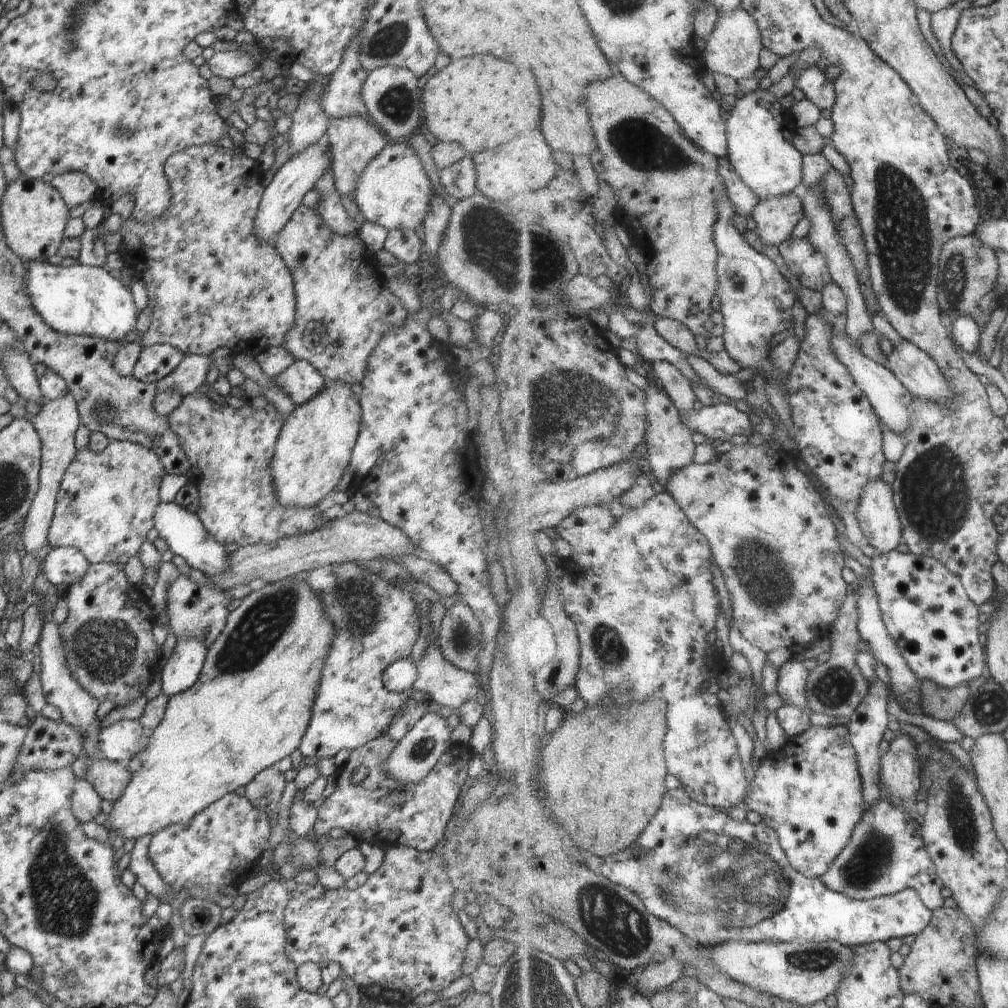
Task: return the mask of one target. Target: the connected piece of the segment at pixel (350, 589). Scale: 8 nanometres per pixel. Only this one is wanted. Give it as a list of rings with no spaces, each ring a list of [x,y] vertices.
[[[354,562],[318,567],[304,574],[302,578],[323,600],[324,610],[331,623],[334,623],[336,631],[336,638],[321,670],[320,684],[311,708],[311,719],[299,744],[303,757],[321,759],[334,757],[344,748],[360,748],[367,742],[377,739],[390,726],[404,701],[413,695],[412,690],[404,693],[388,690],[382,677],[394,661],[412,658],[412,646],[418,640],[421,628],[420,616],[415,609],[416,602],[406,591],[387,583]]]

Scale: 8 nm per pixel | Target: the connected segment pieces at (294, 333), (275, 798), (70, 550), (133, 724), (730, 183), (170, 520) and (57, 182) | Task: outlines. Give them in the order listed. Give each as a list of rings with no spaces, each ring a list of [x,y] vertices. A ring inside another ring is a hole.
[[[304,206],[298,207],[292,213],[291,219],[285,224],[285,227],[280,229],[275,241],[273,246],[280,255],[280,258],[284,261],[284,264],[288,267],[294,281],[296,307],[294,326],[288,331],[280,347],[285,348],[295,360],[305,360],[309,362],[325,378],[326,382],[340,381],[341,383],[354,386],[357,389],[361,384],[361,380],[365,377],[367,358],[373,353],[377,342],[390,329],[396,329],[397,326],[402,326],[405,318],[409,315],[408,311],[404,305],[400,303],[397,296],[394,296],[386,286],[386,280],[384,280],[384,276],[377,265],[376,258],[366,247],[364,242],[360,238],[344,237],[334,233],[333,230],[330,230],[329,226],[325,224],[323,218],[317,213],[317,210],[312,210]]]
[[[272,766],[259,772],[252,782],[245,786],[245,797],[257,809],[268,814],[272,812],[268,807],[270,804],[276,805],[280,809],[279,802],[286,784],[284,775],[277,766]]]
[[[74,547],[50,549],[41,568],[45,579],[55,586],[66,584],[67,587],[78,582],[90,566],[86,557]]]
[[[122,719],[100,731],[97,745],[106,759],[126,762],[134,754],[143,754],[147,747],[147,737],[140,721]]]
[[[730,158],[721,159],[721,175],[739,214],[745,214],[746,211],[756,208],[759,202],[762,202],[763,198],[759,197],[754,189],[741,178]]]
[[[174,501],[160,503],[153,514],[153,526],[159,532],[160,538],[168,543],[169,549],[174,554],[179,554],[187,561],[190,567],[200,570],[206,576],[214,576],[229,567],[229,554],[205,528],[200,519],[186,508]]]
[[[66,171],[56,175],[51,185],[58,189],[69,210],[84,202],[91,203],[99,195],[94,182],[78,171]]]

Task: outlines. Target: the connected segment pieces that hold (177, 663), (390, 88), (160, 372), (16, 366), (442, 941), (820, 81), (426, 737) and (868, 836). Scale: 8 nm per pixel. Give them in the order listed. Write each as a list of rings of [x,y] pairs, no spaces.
[[[178,639],[173,653],[161,671],[162,694],[171,697],[194,686],[206,655],[207,646],[200,639]]]
[[[385,66],[367,72],[361,97],[366,105],[369,120],[391,142],[397,142],[398,138],[408,140],[414,135],[413,131],[416,132],[418,120],[423,114],[423,104],[421,89],[418,88],[418,78],[411,70]]]
[[[154,345],[142,349],[132,378],[143,383],[157,383],[170,375],[184,357],[183,352],[170,345]]]
[[[10,349],[1,362],[4,374],[24,401],[42,406],[49,400],[41,393],[33,362],[28,353]]]
[[[391,846],[386,850],[380,868],[356,890],[346,886],[328,889],[320,881],[296,885],[284,907],[287,957],[297,967],[304,963],[335,962],[368,998],[385,996],[391,1003],[411,1007],[412,1000],[422,992],[439,995],[443,988],[448,988],[462,975],[461,964],[469,938],[460,924],[457,910],[452,907],[455,891],[446,874],[442,855],[436,850],[426,852],[411,846]]]
[[[815,64],[807,67],[799,74],[797,86],[802,89],[813,103],[821,110],[830,110],[837,105],[836,80],[828,77],[824,69]]]
[[[426,713],[406,733],[406,736],[395,744],[391,754],[383,762],[383,771],[401,786],[419,783],[430,774],[438,759],[452,746],[451,731],[447,720],[438,713]]]
[[[882,798],[871,809],[867,810],[861,824],[857,826],[849,845],[841,856],[834,861],[823,881],[835,891],[844,893],[854,899],[865,901],[874,897],[887,897],[904,889],[916,889],[922,902],[937,911],[946,904],[946,898],[942,896],[944,882],[938,874],[938,868],[930,856],[929,846],[922,836],[922,822],[919,819],[911,819],[909,814],[892,801]]]

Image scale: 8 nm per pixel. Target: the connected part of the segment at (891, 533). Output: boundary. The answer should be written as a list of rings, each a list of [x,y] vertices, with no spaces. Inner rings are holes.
[[[882,477],[870,483],[855,510],[856,517],[877,553],[890,553],[904,542],[905,526],[895,498],[893,484]]]

